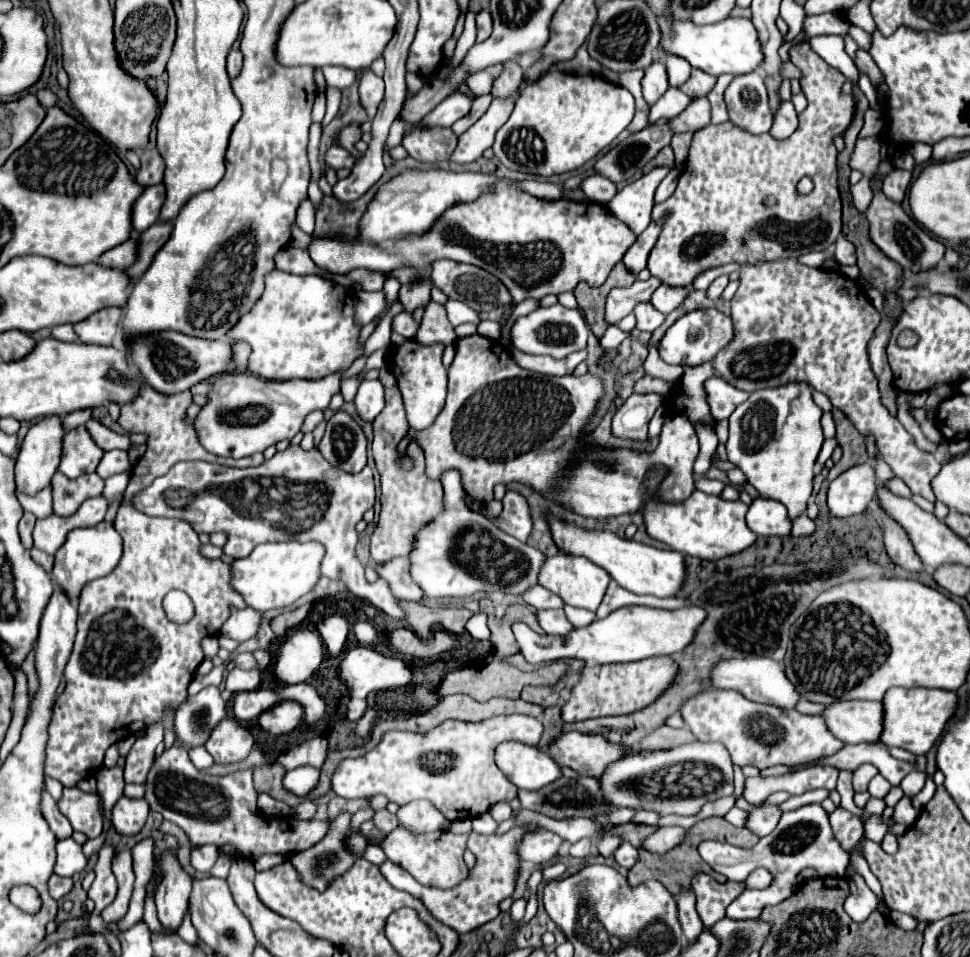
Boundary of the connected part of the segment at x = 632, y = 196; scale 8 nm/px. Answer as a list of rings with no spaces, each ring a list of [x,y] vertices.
[[[666,166],[652,168],[648,174],[638,178],[632,184],[626,184],[610,202],[608,208],[614,212],[616,218],[626,222],[632,232],[640,234],[650,224],[650,212],[654,206],[654,192],[664,176],[670,172]]]

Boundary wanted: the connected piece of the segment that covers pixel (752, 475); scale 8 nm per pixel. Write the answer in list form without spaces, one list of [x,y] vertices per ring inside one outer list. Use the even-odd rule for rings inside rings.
[[[784,384],[752,392],[730,416],[730,436],[726,442],[728,460],[744,472],[760,498],[782,502],[790,520],[806,512],[812,494],[814,464],[824,442],[820,416],[822,410],[814,404],[808,384]]]

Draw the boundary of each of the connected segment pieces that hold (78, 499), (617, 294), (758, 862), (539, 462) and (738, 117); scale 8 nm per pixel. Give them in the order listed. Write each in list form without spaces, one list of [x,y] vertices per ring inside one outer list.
[[[56,472],[52,476],[52,492],[54,492],[52,508],[54,508],[54,514],[56,516],[74,514],[86,498],[101,495],[104,485],[104,480],[96,472],[80,476],[78,480],[70,480],[70,478],[62,476],[60,472]]]
[[[650,278],[646,282],[642,280],[636,280],[632,286],[626,286],[626,288],[612,288],[608,298],[606,298],[606,314],[604,314],[604,320],[606,324],[618,324],[624,316],[632,314],[634,306],[640,304],[640,302],[648,302],[652,292],[660,286],[660,280],[658,278]]]
[[[808,804],[792,812],[784,812],[778,826],[774,828],[772,834],[762,838],[754,848],[736,848],[726,842],[702,842],[698,846],[700,856],[712,866],[712,870],[724,874],[728,880],[746,880],[746,876],[760,868],[766,866],[774,874],[774,882],[766,890],[744,890],[726,910],[726,916],[732,920],[750,920],[758,918],[762,908],[780,904],[786,900],[794,890],[796,890],[796,876],[804,868],[814,868],[818,876],[844,876],[846,866],[848,866],[848,854],[838,846],[828,814],[820,804]]]
[[[474,334],[456,340],[456,356],[448,370],[448,396],[442,412],[430,428],[408,428],[402,444],[408,446],[410,442],[416,442],[422,448],[426,458],[426,476],[430,480],[440,480],[446,470],[458,470],[464,492],[484,504],[492,500],[492,490],[496,484],[518,482],[540,492],[546,500],[584,518],[604,520],[610,516],[630,514],[642,510],[648,500],[642,490],[642,476],[650,464],[664,464],[670,470],[670,476],[666,476],[660,484],[662,500],[678,502],[688,498],[694,492],[692,466],[698,456],[698,438],[694,430],[688,430],[684,436],[672,436],[672,442],[668,448],[664,448],[664,452],[634,452],[626,448],[588,446],[584,440],[584,430],[596,414],[602,396],[604,380],[596,374],[546,376],[530,372],[520,368],[498,340]]]
[[[760,70],[736,76],[728,84],[724,100],[728,104],[732,124],[752,134],[764,134],[770,130],[772,112],[768,106],[768,92]]]

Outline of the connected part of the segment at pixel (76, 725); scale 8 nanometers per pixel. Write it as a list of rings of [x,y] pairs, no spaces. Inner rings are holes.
[[[122,504],[114,528],[124,540],[122,558],[108,576],[88,582],[80,592],[78,634],[64,668],[66,688],[54,704],[54,716],[48,724],[44,772],[64,786],[76,786],[78,780],[94,776],[102,766],[104,752],[114,742],[130,734],[140,734],[154,722],[162,722],[166,706],[178,708],[188,696],[186,690],[198,664],[204,660],[200,640],[220,632],[220,626],[230,616],[230,608],[246,608],[242,596],[230,588],[230,564],[204,558],[200,554],[198,534],[190,524],[174,518],[150,518],[130,504]],[[174,588],[186,592],[194,602],[196,614],[188,624],[172,624],[164,614],[162,598]]]

